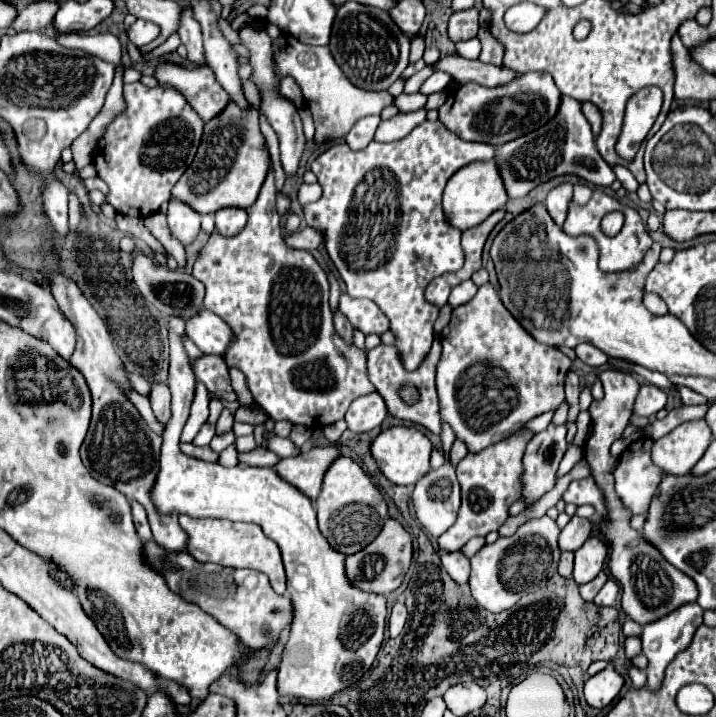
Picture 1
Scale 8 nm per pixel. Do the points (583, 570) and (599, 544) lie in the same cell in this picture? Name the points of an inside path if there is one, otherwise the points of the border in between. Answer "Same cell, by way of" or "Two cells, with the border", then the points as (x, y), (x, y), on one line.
Same cell, by way of (591, 559)

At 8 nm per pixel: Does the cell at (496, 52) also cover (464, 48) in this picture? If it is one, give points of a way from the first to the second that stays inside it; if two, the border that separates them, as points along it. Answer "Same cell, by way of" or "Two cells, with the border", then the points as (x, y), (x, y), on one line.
Two cells, with the border (477, 36), (481, 39), (482, 42), (482, 50), (479, 59)

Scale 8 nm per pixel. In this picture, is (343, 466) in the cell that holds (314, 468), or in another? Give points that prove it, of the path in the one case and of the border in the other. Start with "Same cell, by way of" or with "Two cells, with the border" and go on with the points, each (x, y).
Two cells, with the border (314, 503), (318, 499), (320, 491), (322, 491), (325, 470), (332, 466), (333, 460), (338, 459), (343, 454)

